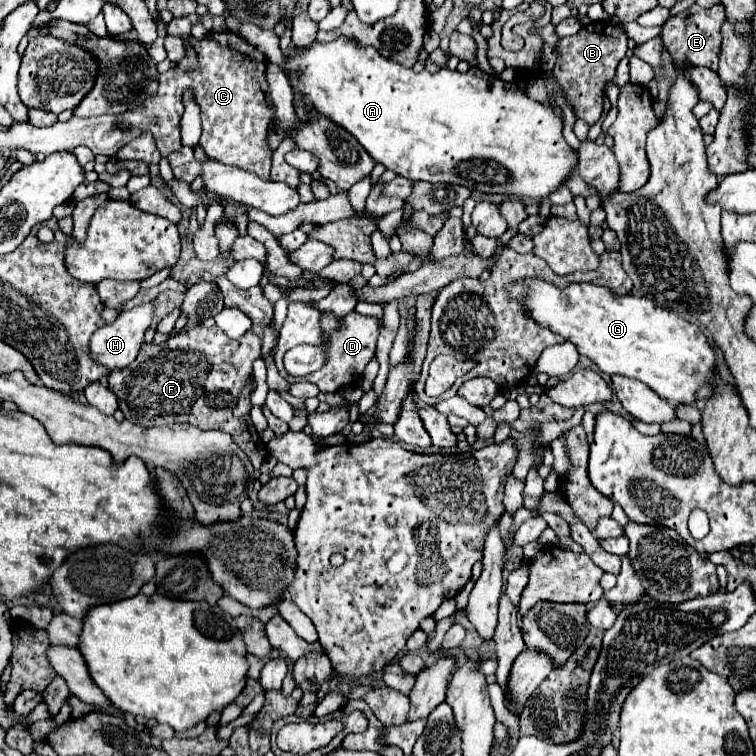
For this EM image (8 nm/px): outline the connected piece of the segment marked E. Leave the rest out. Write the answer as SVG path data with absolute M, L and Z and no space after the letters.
M696 3L690 9L668 19L662 27L662 41L668 47L674 63L676 65L690 63L692 67L702 65L702 67L710 67L712 71L716 71L718 69L718 55L720 55L720 41L722 41L722 33L720 33L722 19L724 19L724 5L704 9Z

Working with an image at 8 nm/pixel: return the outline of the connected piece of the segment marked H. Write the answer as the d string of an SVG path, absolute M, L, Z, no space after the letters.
M152 303L118 315L114 323L100 327L90 339L90 357L108 371L128 367L144 343L144 331L152 321Z

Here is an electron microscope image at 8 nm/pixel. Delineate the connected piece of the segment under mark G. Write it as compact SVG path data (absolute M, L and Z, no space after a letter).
M540 279L512 285L508 287L508 295L514 299L526 297L526 309L540 325L550 327L574 343L602 373L614 375L612 387L622 407L638 421L658 425L674 421L674 405L694 405L698 401L696 391L714 377L716 353L702 329L672 311L656 307L650 299L634 295L610 297L606 287L590 283L572 283L566 289L558 289Z

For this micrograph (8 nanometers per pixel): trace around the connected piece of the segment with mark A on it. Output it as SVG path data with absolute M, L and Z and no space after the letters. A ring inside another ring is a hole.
M340 37L332 43L314 43L312 47L306 47L300 51L300 55L296 55L294 59L288 59L286 63L286 71L290 77L296 77L296 89L302 91L306 95L304 103L302 105L294 105L296 107L296 115L298 119L306 119L310 109L318 111L320 115L326 115L330 117L336 125L348 129L358 141L360 145L372 155L374 161L382 163L386 169L392 169L396 171L398 175L402 177L408 177L410 181L428 181L428 183L454 183L454 185L464 185L468 189L478 189L482 193L504 193L504 195L516 195L516 197L522 197L522 199L542 199L542 197L548 197L550 193L554 193L558 187L562 187L562 183L576 171L576 151L572 147L568 147L568 143L564 141L562 137L562 119L556 115L556 111L548 105L548 103L538 103L538 101L532 101L524 91L520 91L520 87L516 83L504 83L500 77L492 77L484 71L480 71L476 65L470 65L470 69L466 73L460 73L460 71L450 71L448 67L442 67L438 73L430 75L428 71L420 71L420 73L414 73L412 69L404 69L404 67L396 67L396 61L390 61L386 57L382 57L378 51L374 51L374 47L366 47L366 45L360 45L360 43L354 43L346 37ZM298 69L302 71L302 75L298 77ZM486 165L500 165L504 169L510 171L510 181L504 183L504 185L494 185L494 183L480 183L480 181L474 181L470 177L472 169L476 171L478 167L486 169Z

